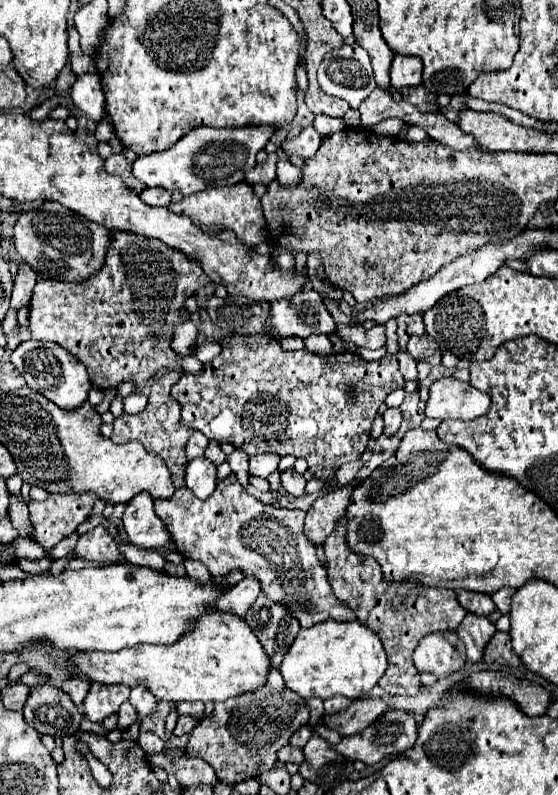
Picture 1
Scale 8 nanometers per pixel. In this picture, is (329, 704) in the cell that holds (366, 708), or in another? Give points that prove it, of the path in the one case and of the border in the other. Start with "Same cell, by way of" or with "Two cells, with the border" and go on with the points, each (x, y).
Two cells, with the border (322, 717), (333, 716), (335, 715), (335, 713), (345, 711), (345, 709), (348, 709), (349, 705), (351, 705), (352, 700)

